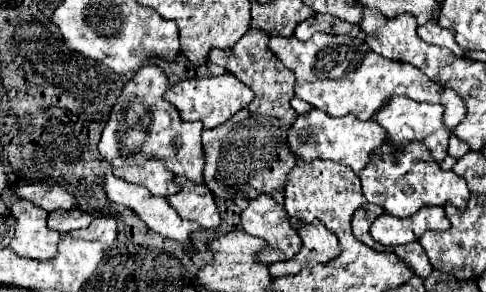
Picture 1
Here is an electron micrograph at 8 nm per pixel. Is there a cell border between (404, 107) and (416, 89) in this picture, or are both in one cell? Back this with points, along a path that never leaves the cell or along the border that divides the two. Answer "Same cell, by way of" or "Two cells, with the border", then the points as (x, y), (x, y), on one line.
Two cells, with the border (371, 119), (385, 104), (385, 101), (390, 100), (394, 96), (402, 95), (412, 98), (416, 102), (441, 104), (443, 106), (443, 121)

